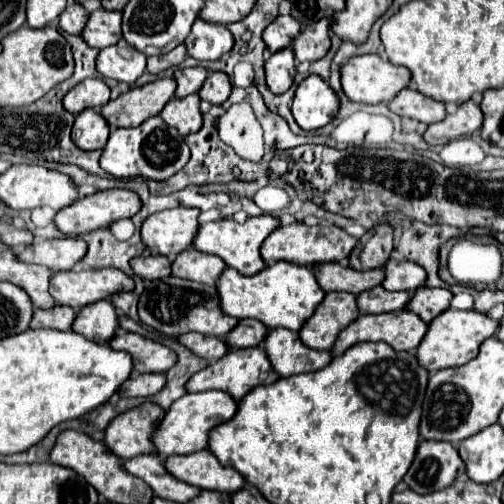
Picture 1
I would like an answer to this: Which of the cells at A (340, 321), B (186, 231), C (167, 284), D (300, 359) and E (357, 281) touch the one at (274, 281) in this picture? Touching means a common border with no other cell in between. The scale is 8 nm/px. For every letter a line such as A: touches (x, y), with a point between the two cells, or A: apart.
A: touches (313, 312)
B: apart
C: touches (221, 306)
D: touches (284, 327)
E: touches (317, 281)

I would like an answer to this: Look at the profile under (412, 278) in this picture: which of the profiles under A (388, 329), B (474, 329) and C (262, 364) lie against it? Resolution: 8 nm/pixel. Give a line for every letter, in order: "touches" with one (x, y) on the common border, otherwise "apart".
A: apart
B: apart
C: apart

